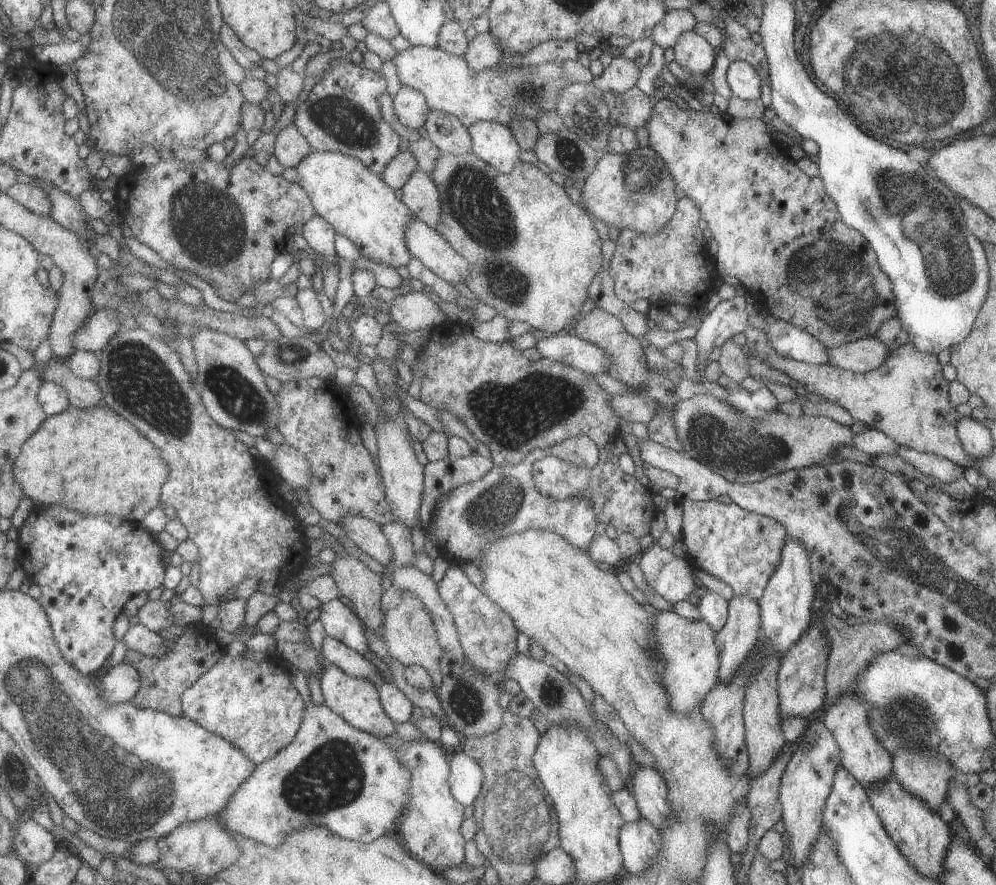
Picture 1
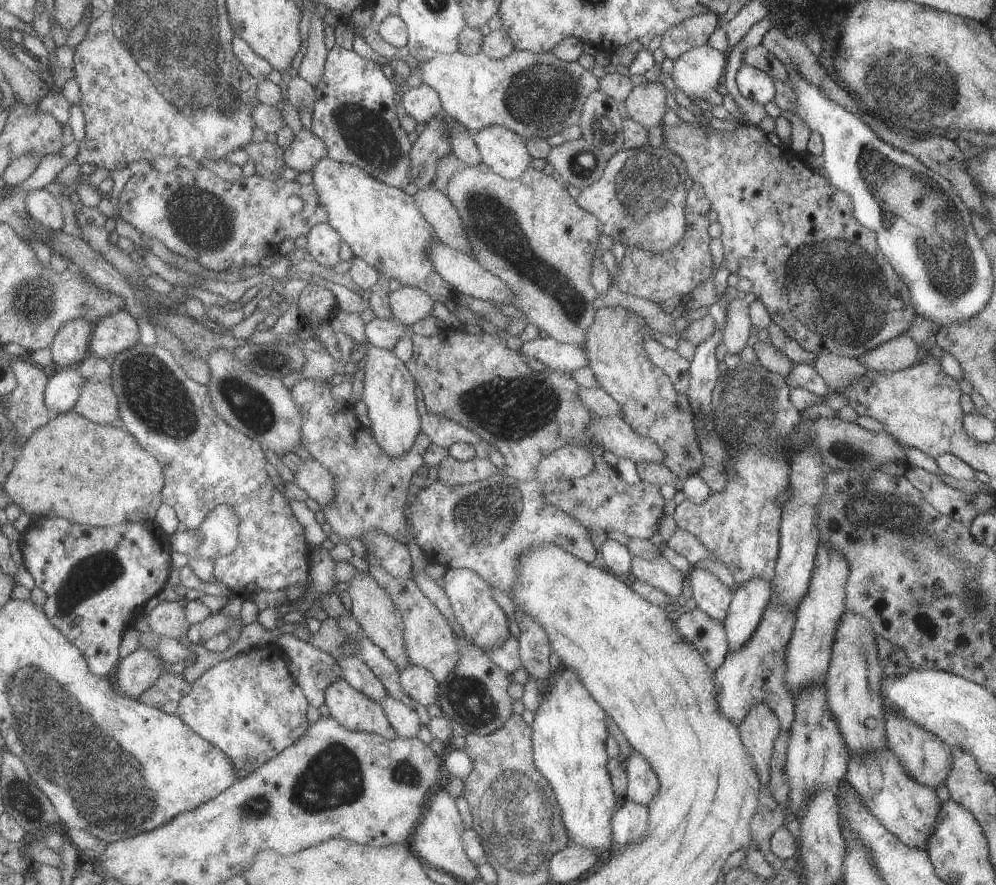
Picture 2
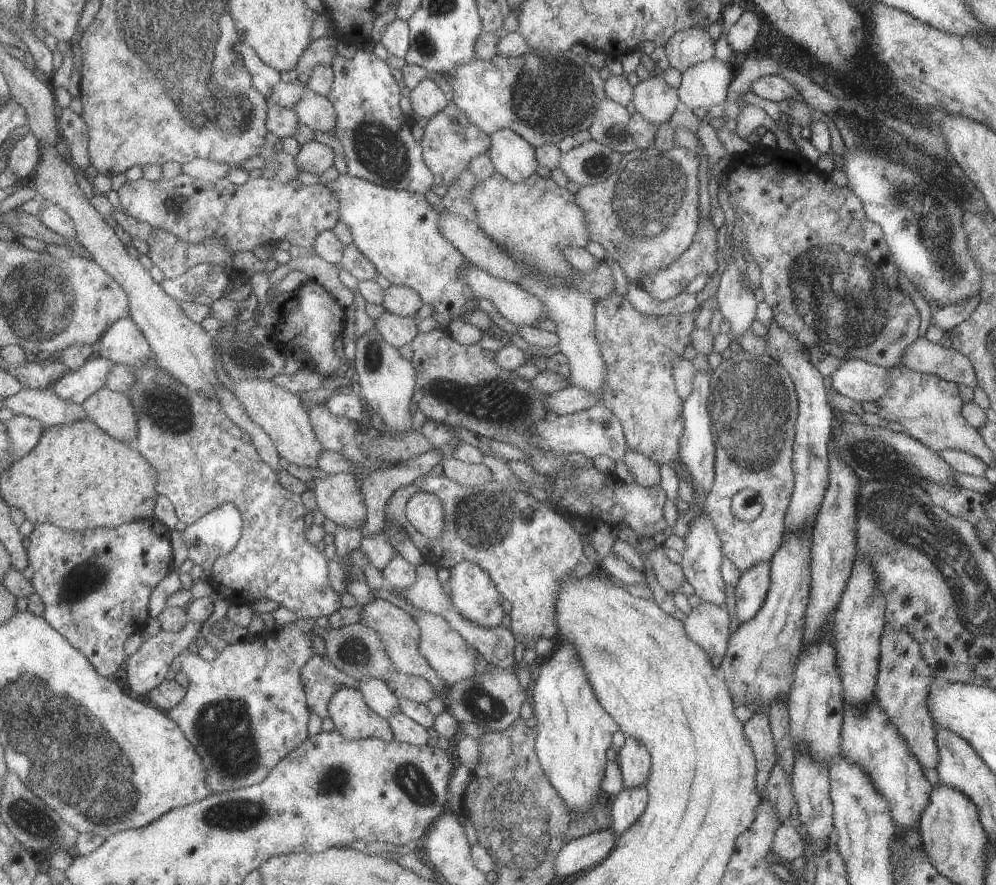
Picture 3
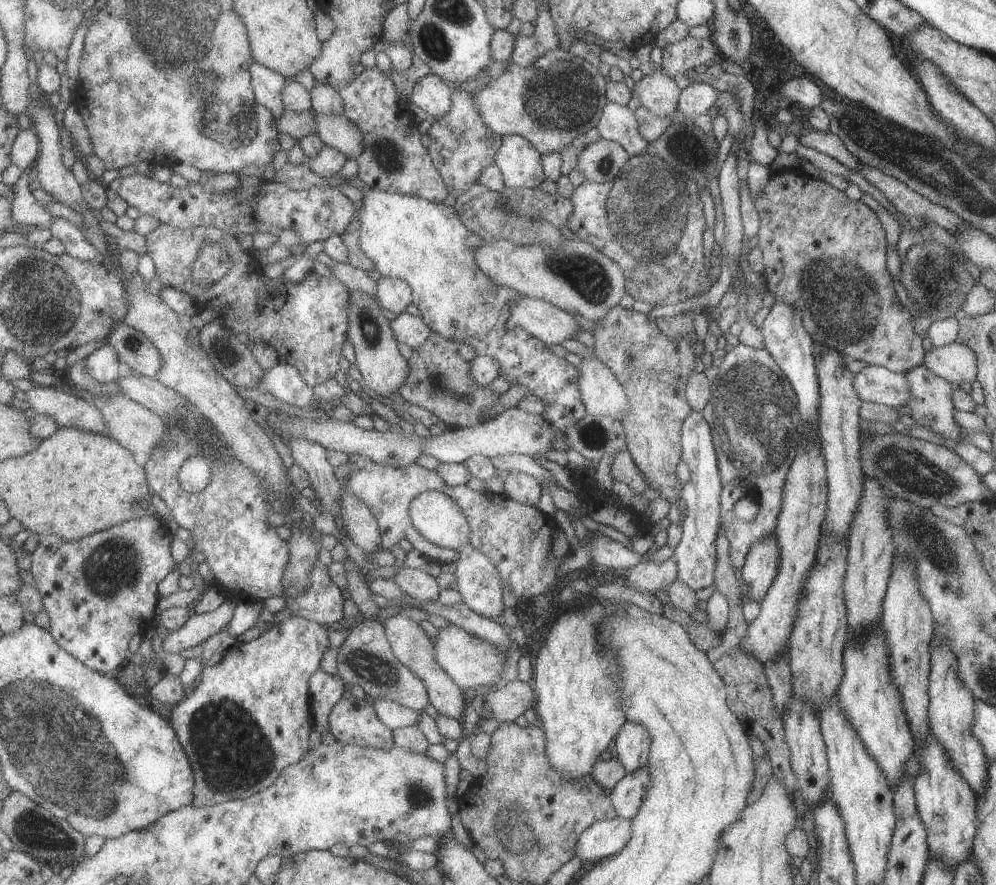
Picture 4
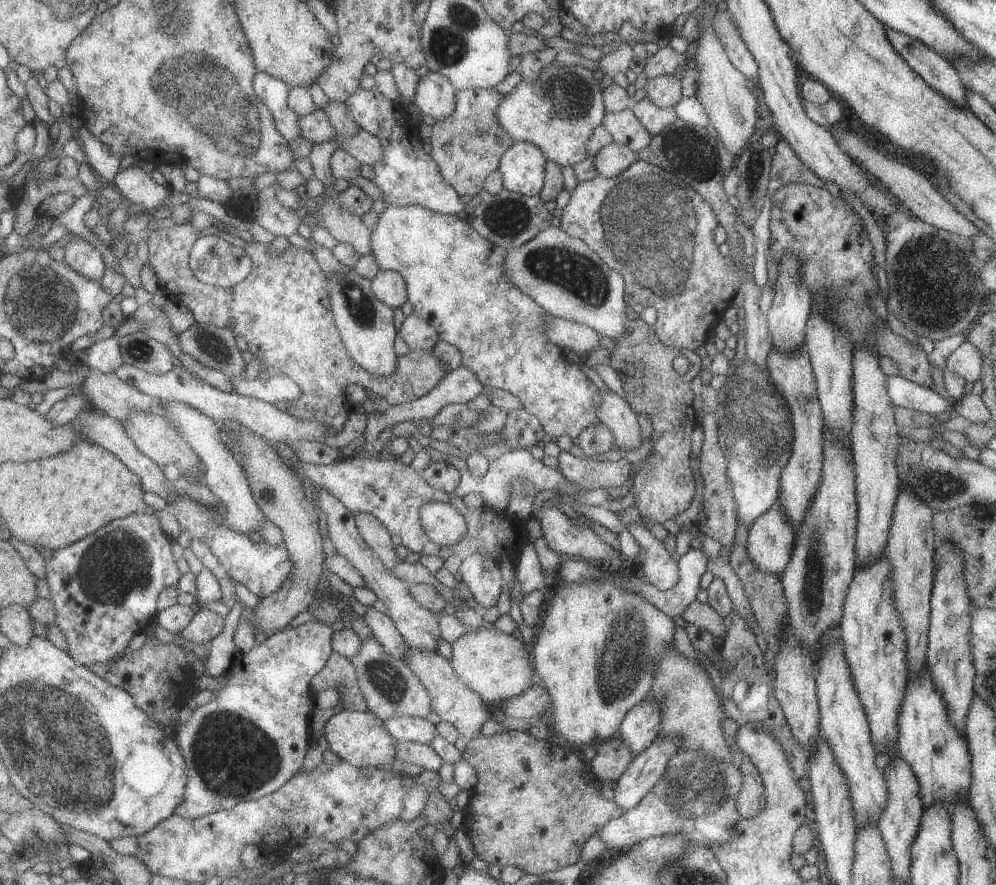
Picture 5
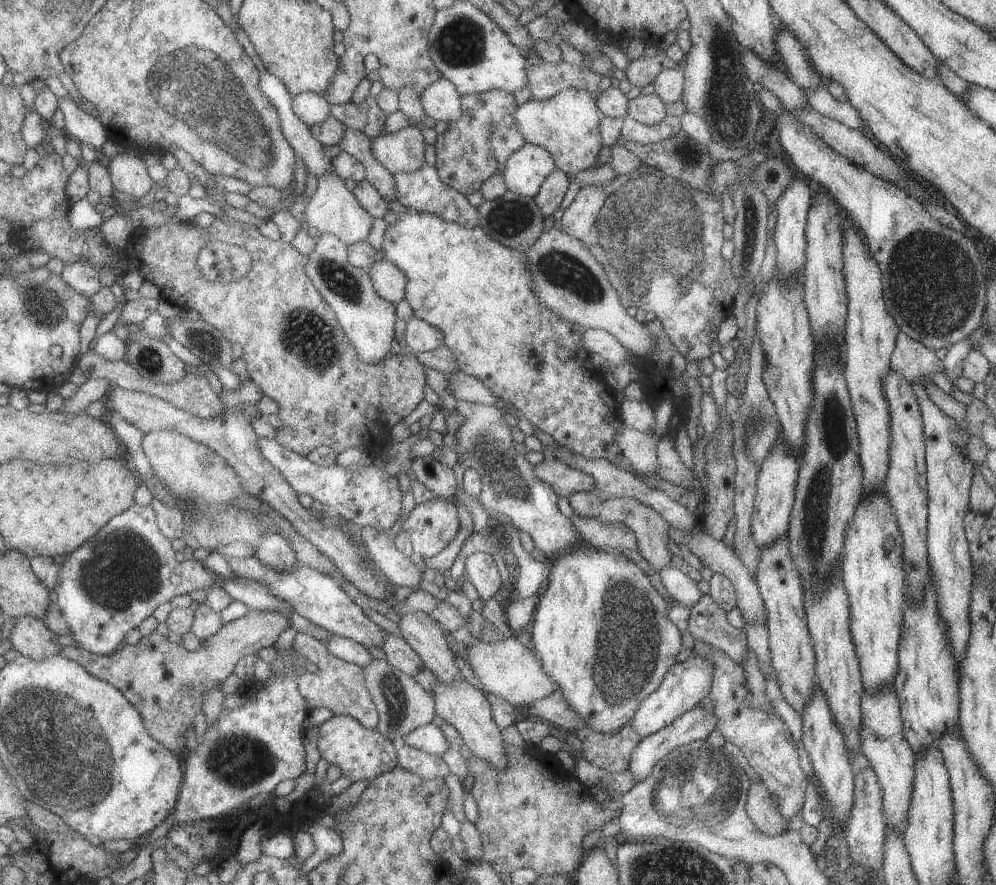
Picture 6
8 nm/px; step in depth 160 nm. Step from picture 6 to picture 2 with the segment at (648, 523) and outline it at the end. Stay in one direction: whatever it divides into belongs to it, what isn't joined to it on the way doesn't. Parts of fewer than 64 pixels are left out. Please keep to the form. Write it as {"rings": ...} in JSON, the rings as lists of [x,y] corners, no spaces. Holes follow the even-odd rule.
{"rings":[[[628,305],[602,307],[595,310],[595,319],[587,330],[585,351],[589,367],[604,389],[620,405],[622,418],[641,437],[654,441],[664,453],[663,462],[680,481],[699,472],[706,466],[704,454],[697,440],[695,416],[687,395],[679,393],[658,368],[644,348],[645,336],[641,329],[646,318]]]}

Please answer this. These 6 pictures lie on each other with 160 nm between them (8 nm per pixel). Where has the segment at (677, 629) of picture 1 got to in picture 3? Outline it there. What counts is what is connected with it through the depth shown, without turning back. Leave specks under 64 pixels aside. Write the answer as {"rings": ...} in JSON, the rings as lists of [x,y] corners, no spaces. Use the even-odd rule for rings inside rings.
{"rings":[[[702,601],[692,609],[683,625],[688,636],[706,651],[712,664],[720,666],[730,638],[730,616],[726,605]]]}

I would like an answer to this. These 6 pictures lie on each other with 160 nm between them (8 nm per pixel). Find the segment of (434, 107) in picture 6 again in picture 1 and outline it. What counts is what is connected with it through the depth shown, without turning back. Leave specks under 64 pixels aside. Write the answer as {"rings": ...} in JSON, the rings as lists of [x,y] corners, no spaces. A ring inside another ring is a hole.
{"rings":[[[402,85],[394,96],[395,115],[407,127],[418,129],[424,126],[428,113],[431,111],[424,94],[411,86]]]}

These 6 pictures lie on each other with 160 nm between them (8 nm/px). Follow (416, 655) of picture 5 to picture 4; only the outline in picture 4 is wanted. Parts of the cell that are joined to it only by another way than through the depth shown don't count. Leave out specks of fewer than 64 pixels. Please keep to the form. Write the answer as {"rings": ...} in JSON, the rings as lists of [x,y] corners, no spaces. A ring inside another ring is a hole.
{"rings":[[[403,612],[397,616],[387,618],[382,622],[385,628],[387,639],[391,642],[391,647],[396,658],[404,663],[418,678],[425,683],[429,696],[429,704],[432,704],[440,715],[463,722],[466,709],[466,695],[460,686],[450,678],[450,675],[437,663],[434,643],[420,623],[409,619]]]}

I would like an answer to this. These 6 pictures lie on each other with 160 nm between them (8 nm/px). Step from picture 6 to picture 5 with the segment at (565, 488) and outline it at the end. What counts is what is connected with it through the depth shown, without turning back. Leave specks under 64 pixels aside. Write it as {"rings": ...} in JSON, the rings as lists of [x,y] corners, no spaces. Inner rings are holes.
{"rings":[[[570,451],[559,454],[558,470],[571,482],[583,490],[609,489],[623,485],[628,480],[632,465],[626,459],[616,461],[593,461],[577,457]]]}

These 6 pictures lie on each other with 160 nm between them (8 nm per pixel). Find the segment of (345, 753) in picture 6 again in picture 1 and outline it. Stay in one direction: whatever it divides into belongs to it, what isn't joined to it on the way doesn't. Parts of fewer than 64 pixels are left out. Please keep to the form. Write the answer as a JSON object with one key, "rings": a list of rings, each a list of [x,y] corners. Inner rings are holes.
{"rings":[[[326,663],[325,671],[321,676],[321,689],[325,698],[325,705],[339,714],[350,726],[369,732],[378,738],[384,738],[396,734],[394,721],[383,709],[379,689],[370,681],[356,678],[346,674],[338,668],[338,665]]]}

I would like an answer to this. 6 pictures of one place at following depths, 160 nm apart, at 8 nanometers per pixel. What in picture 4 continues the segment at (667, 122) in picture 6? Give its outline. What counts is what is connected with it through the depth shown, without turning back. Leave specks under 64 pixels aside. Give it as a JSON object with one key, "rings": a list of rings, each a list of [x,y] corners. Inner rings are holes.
{"rings":[[[607,102],[597,127],[602,139],[618,142],[630,157],[650,150],[650,143],[640,134],[635,112],[627,105]]]}

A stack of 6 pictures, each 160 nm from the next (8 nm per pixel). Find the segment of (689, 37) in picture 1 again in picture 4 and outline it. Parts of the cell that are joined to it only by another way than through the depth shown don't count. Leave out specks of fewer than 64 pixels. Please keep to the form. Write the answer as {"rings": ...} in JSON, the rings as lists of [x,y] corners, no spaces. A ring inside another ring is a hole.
{"rings":[[[708,83],[689,84],[686,89],[681,90],[677,108],[690,118],[707,114],[717,101],[718,95],[718,90]]]}

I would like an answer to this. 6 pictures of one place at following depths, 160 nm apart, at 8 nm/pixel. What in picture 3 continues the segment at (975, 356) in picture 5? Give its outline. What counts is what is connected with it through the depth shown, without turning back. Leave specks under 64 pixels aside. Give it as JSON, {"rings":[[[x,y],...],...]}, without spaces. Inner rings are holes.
{"rings":[[[918,337],[903,354],[900,365],[921,374],[931,374],[947,381],[974,388],[977,376],[971,360],[954,347],[944,348],[940,343]]]}

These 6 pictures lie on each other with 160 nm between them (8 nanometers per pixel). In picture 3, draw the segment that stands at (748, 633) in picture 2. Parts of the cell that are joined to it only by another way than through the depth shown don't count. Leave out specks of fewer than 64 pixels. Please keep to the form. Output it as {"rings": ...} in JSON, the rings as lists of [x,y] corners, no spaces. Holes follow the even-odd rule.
{"rings":[[[759,562],[741,572],[735,586],[736,612],[740,624],[756,616],[771,585],[771,563]]]}

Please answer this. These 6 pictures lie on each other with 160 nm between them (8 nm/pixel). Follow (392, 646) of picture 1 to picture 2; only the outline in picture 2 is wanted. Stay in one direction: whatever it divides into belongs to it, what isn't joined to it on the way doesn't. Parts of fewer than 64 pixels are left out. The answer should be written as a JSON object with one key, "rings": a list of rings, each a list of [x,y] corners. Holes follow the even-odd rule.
{"rings":[[[377,564],[372,571],[377,583],[390,595],[397,609],[402,613],[408,658],[414,665],[429,670],[439,683],[446,680],[456,668],[460,656],[459,642],[449,622],[412,579],[393,577]]]}

